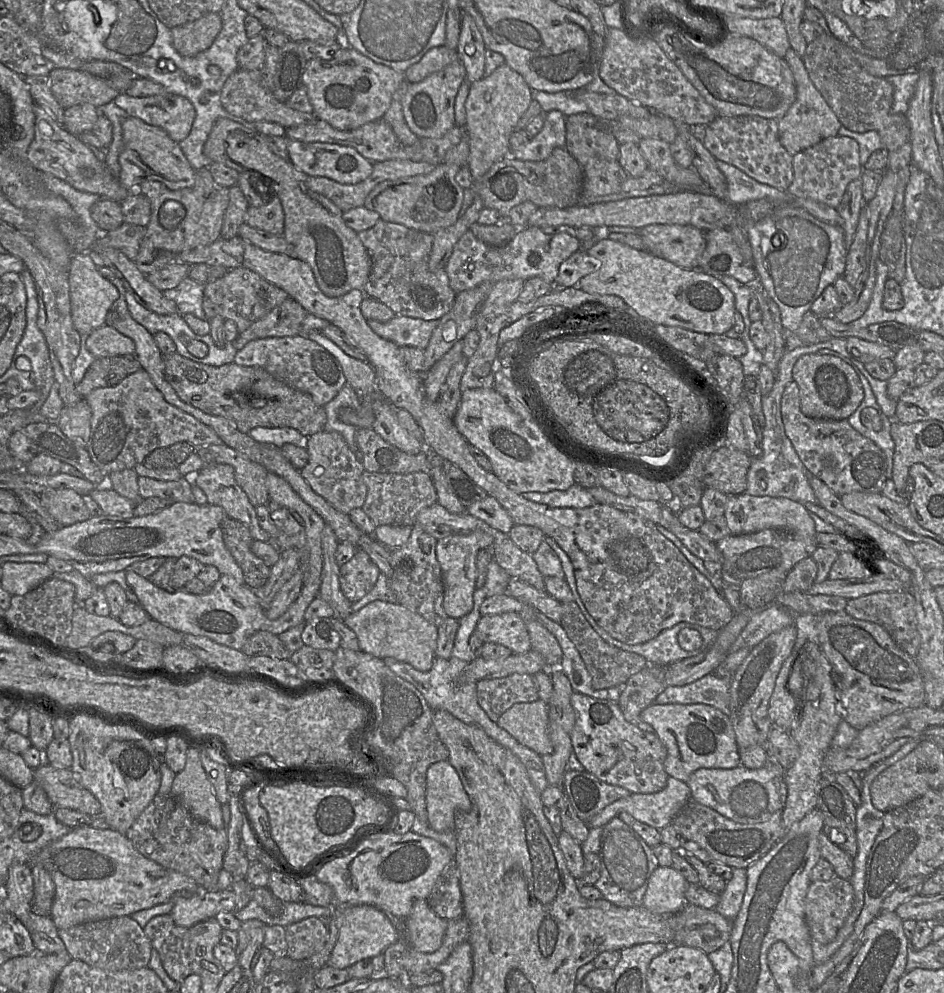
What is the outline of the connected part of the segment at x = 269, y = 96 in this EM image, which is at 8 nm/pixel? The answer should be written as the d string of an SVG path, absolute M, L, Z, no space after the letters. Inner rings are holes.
M238 69L232 73L221 90L221 104L230 114L244 119L246 124L268 121L288 128L312 123L318 119L314 112L300 112L290 108L285 102L278 101L269 89L261 85L261 69Z

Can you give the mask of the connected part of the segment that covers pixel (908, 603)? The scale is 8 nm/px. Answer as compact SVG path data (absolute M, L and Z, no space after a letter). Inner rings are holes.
M910 591L877 592L849 599L844 611L855 619L882 626L909 656L917 656L921 639L917 631L915 598Z

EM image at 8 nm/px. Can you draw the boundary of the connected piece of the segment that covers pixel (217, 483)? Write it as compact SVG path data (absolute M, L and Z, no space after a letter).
M231 465L203 467L193 474L192 483L204 491L209 504L222 507L227 516L244 523L254 540L270 541L270 535L259 525L255 506L236 482Z

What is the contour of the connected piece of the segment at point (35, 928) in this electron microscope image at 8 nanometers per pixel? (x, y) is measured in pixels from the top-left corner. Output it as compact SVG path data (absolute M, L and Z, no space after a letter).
M30 913L26 922L36 952L40 954L55 954L66 951L65 944L58 935L58 929L50 916Z

